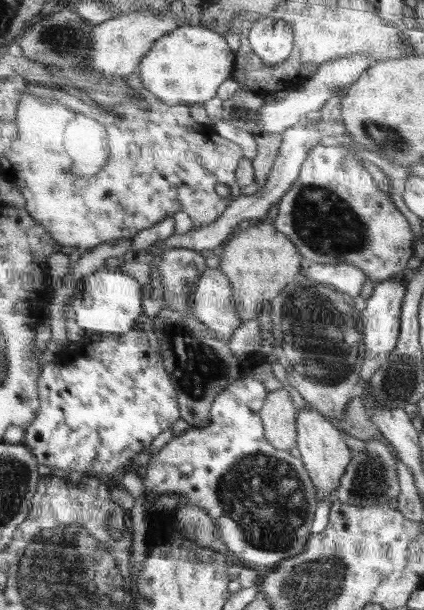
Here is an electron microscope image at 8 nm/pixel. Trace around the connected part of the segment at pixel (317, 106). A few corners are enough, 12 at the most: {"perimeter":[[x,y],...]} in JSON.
{"perimeter":[[341,56],[321,64],[284,99],[258,111],[258,134],[283,132],[320,111],[375,59]]}

